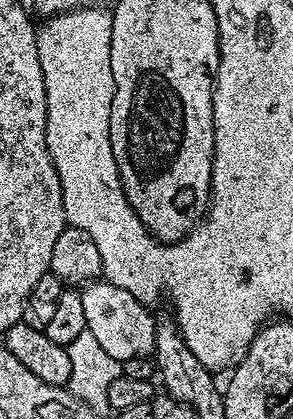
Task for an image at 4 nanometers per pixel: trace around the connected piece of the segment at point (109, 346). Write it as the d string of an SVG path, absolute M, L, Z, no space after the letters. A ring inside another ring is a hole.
M101 278L80 289L83 311L87 313L87 329L95 334L103 351L120 362L139 357L152 357L157 323L150 309L140 304L127 290Z

